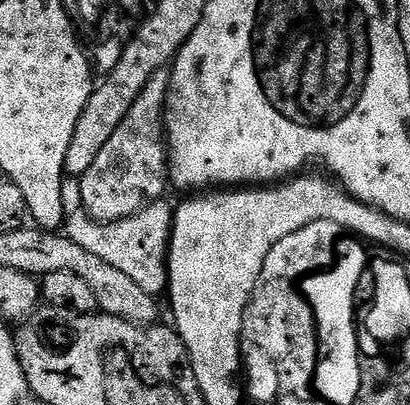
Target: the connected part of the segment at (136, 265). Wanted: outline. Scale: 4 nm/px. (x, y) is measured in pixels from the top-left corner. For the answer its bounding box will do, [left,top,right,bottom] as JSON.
[63,204,173,289]

